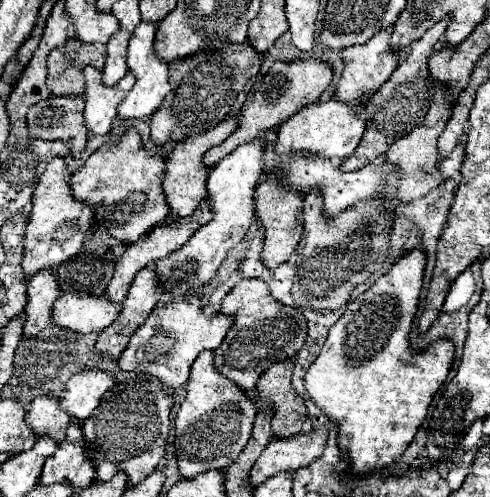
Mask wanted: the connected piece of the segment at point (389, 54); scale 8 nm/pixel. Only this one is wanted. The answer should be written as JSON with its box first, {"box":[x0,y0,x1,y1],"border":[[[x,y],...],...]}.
{"box":[334,26,402,104],"border":[[[392,26],[376,32],[368,42],[356,44],[356,46],[346,48],[342,52],[342,56],[344,56],[344,70],[342,70],[342,78],[338,82],[338,88],[334,92],[336,100],[342,100],[346,104],[364,102],[368,96],[372,96],[384,84],[384,80],[390,78],[390,74],[396,70],[400,54],[402,54],[402,52],[392,48],[390,36],[392,36]]]}

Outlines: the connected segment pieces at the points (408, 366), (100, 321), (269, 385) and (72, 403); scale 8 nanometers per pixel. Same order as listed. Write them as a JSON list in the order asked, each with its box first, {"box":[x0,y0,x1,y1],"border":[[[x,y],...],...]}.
[{"box":[304,248,454,476],"border":[[[422,248],[404,252],[402,258],[384,276],[380,276],[366,292],[362,292],[354,302],[346,306],[340,320],[330,328],[330,334],[318,358],[306,372],[304,386],[316,406],[322,408],[328,418],[338,424],[340,454],[348,454],[350,472],[354,476],[382,470],[408,448],[426,418],[426,410],[436,390],[444,384],[452,368],[454,344],[450,340],[436,340],[420,352],[414,352],[410,348],[410,330],[420,302],[424,268],[426,252]]]},{"box":[52,292,122,334],"border":[[[80,292],[62,294],[54,304],[52,320],[62,328],[76,330],[80,334],[100,332],[110,326],[122,310],[122,304],[116,304],[102,296],[90,296]]]},{"box":[256,358,308,438],"border":[[[288,358],[268,368],[256,382],[256,398],[268,400],[272,408],[276,408],[276,416],[272,418],[272,430],[276,438],[300,434],[302,424],[308,418],[304,398],[292,388],[292,370],[294,358]]]},{"box":[60,372,116,422],"border":[[[80,372],[72,380],[68,380],[64,392],[60,394],[60,408],[84,422],[100,404],[104,392],[114,384],[116,378],[108,372]]]}]

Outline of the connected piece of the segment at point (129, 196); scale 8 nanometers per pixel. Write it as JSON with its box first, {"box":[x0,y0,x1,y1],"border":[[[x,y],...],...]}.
{"box":[72,128,170,244],"border":[[[128,128],[116,144],[100,146],[86,164],[72,174],[72,190],[78,200],[84,200],[94,208],[104,206],[110,234],[124,244],[132,244],[144,232],[150,232],[156,224],[162,224],[168,218],[170,206],[162,190],[164,174],[166,154],[148,152],[142,144],[140,132]]]}

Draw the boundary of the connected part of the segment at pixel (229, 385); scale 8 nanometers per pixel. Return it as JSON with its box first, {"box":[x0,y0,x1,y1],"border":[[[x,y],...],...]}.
{"box":[174,350,258,478],"border":[[[212,350],[200,352],[200,356],[194,360],[186,390],[188,390],[186,400],[182,402],[182,406],[176,414],[176,440],[174,440],[180,474],[184,478],[188,478],[188,476],[198,476],[200,472],[208,472],[208,468],[228,468],[238,458],[238,454],[242,452],[242,448],[248,444],[248,440],[252,436],[254,418],[258,414],[258,400],[250,398],[244,390],[238,388],[238,384],[224,378],[216,370]]]}

